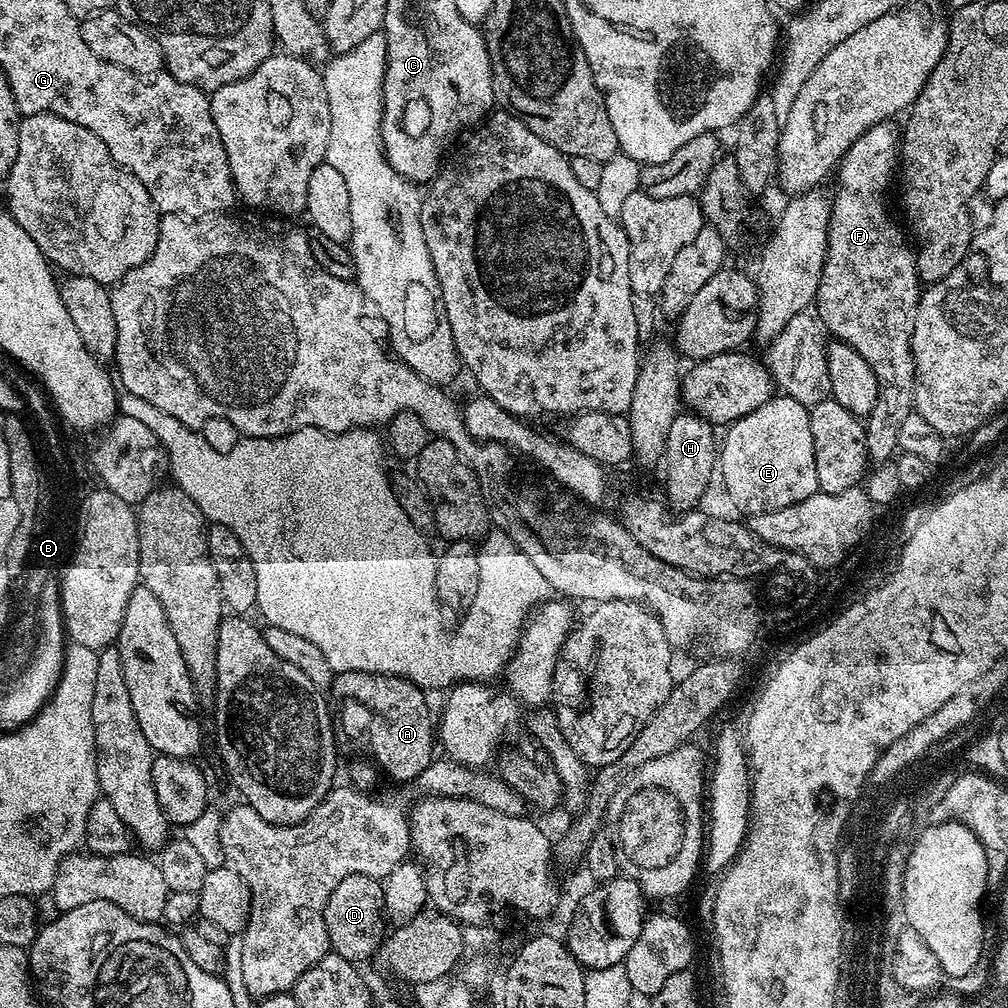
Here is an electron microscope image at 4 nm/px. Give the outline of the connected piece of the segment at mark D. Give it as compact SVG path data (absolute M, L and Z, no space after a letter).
M374 876L342 878L342 882L334 886L324 907L324 934L331 951L353 962L371 961L375 957L386 928L382 919L383 898L381 881Z

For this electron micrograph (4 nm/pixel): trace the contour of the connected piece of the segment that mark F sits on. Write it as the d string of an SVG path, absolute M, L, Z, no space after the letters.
M885 122L883 124L875 124L870 126L870 130L866 130L866 134L862 134L858 138L858 142L854 142L854 146L850 146L850 150L846 150L846 154L840 159L838 165L838 176L840 172L840 189L837 190L836 196L831 197L832 217L828 223L828 253L824 259L824 269L822 270L822 278L820 285L816 291L816 299L814 301L814 312L818 317L819 323L826 329L829 337L846 342L846 346L850 346L854 350L858 350L858 354L862 354L862 358L866 358L866 363L870 366L870 370L874 370L874 378L878 380L878 398L874 410L870 410L870 414L866 418L866 450L868 451L868 459L872 462L888 462L897 455L896 439L898 438L898 429L902 427L902 421L906 418L906 414L910 414L914 410L916 402L916 363L912 357L912 323L916 317L916 307L920 304L922 295L922 281L918 273L916 273L916 258L913 249L910 247L909 237L906 235L905 229L900 228L892 221L892 216L888 213L888 204L884 201L884 195L888 192L888 183L893 183L894 173L898 168L898 157L900 154L900 141L902 132L899 127L895 128L895 123Z

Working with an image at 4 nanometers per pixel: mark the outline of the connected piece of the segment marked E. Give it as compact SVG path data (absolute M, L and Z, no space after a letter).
M776 394L771 400L758 406L758 410L750 410L750 414L727 425L725 432L728 433L722 436L718 444L718 480L720 476L729 502L738 511L744 512L745 517L794 506L820 491L818 470L814 466L814 437L810 435L808 413L809 409L794 398Z

